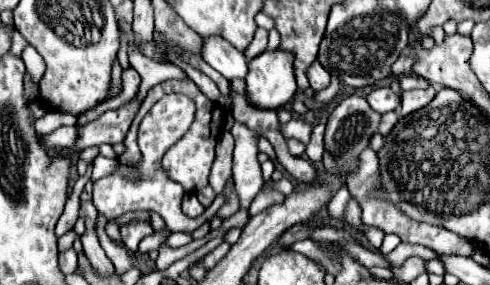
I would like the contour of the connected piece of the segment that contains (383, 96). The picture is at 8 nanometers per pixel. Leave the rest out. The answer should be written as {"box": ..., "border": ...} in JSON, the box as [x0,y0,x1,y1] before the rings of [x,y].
{"box":[367,87,399,113],"border":[[[377,87],[373,89],[367,97],[369,105],[377,111],[377,113],[387,113],[387,111],[395,111],[399,107],[399,97],[389,89],[389,87]]]}

